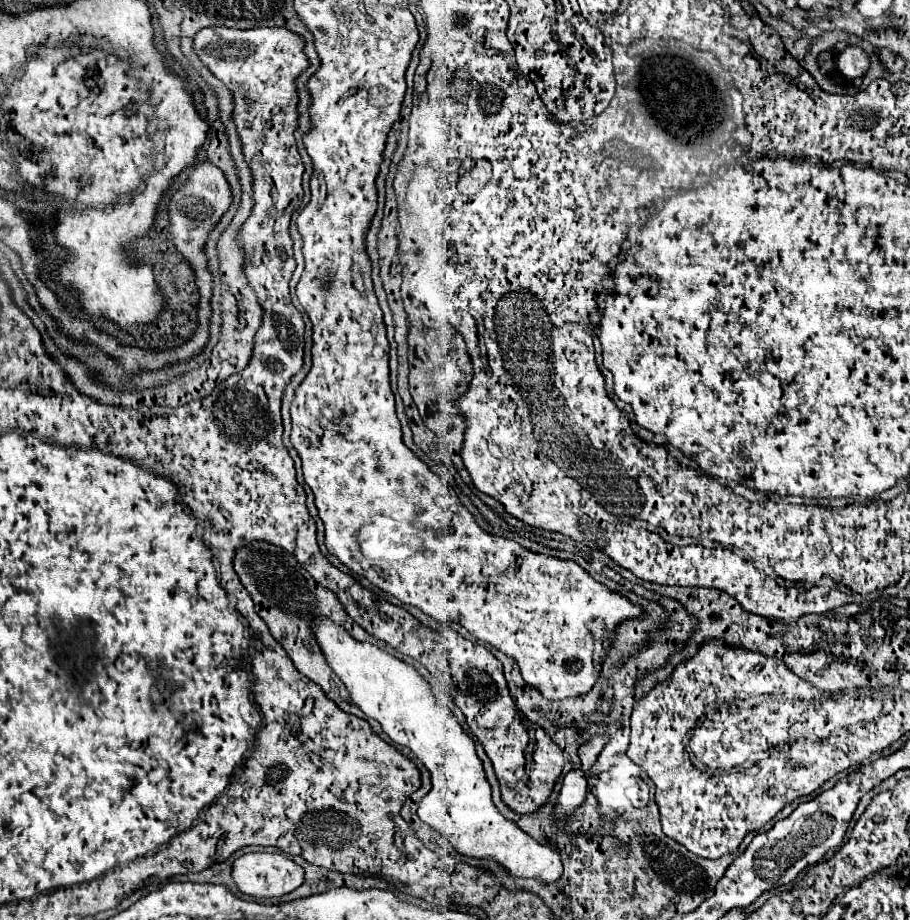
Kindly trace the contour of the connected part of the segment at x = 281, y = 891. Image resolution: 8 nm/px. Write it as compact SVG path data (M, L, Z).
M245 853L233 863L231 877L241 893L247 893L251 897L281 897L303 885L303 869L295 865L285 855L275 853Z

